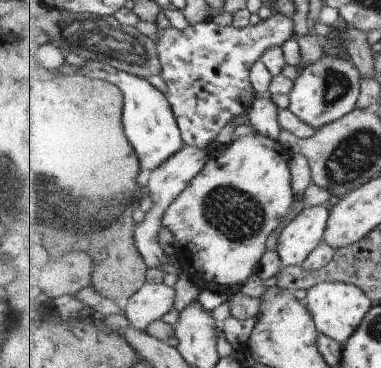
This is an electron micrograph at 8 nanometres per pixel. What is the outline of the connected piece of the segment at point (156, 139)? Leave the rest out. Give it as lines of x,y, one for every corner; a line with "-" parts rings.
86,60
79,71
92,78
111,81
123,91
123,125
125,125
125,133
127,133
127,139
131,141
132,149
135,149
139,155
141,170
152,173
163,164
163,161
179,153
186,145
168,97
165,97
147,79
114,68
108,61
103,60

